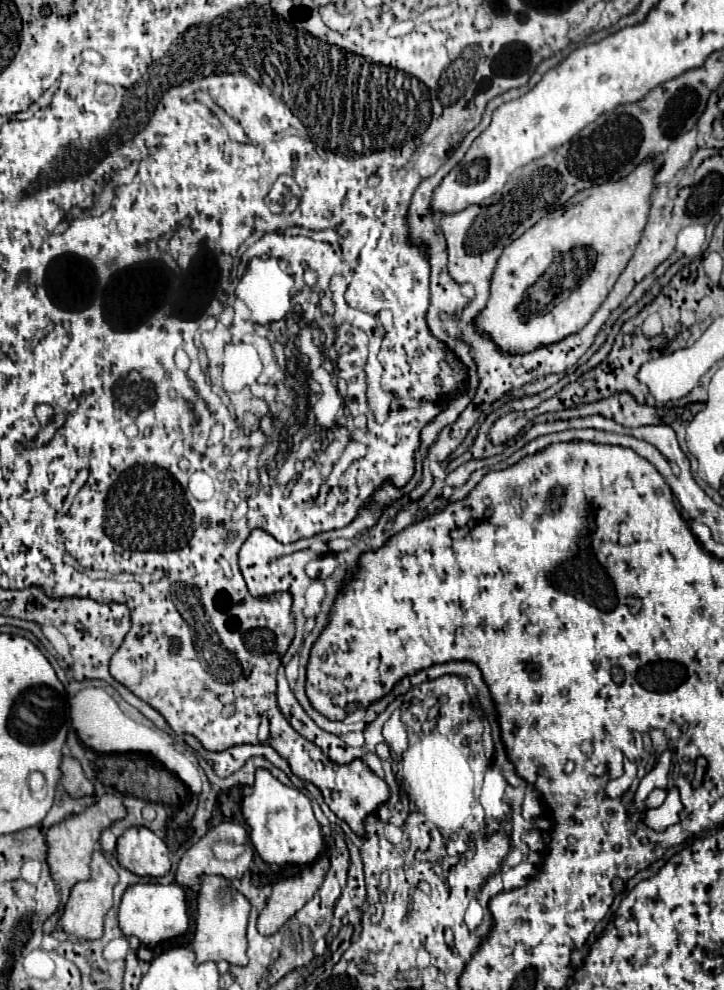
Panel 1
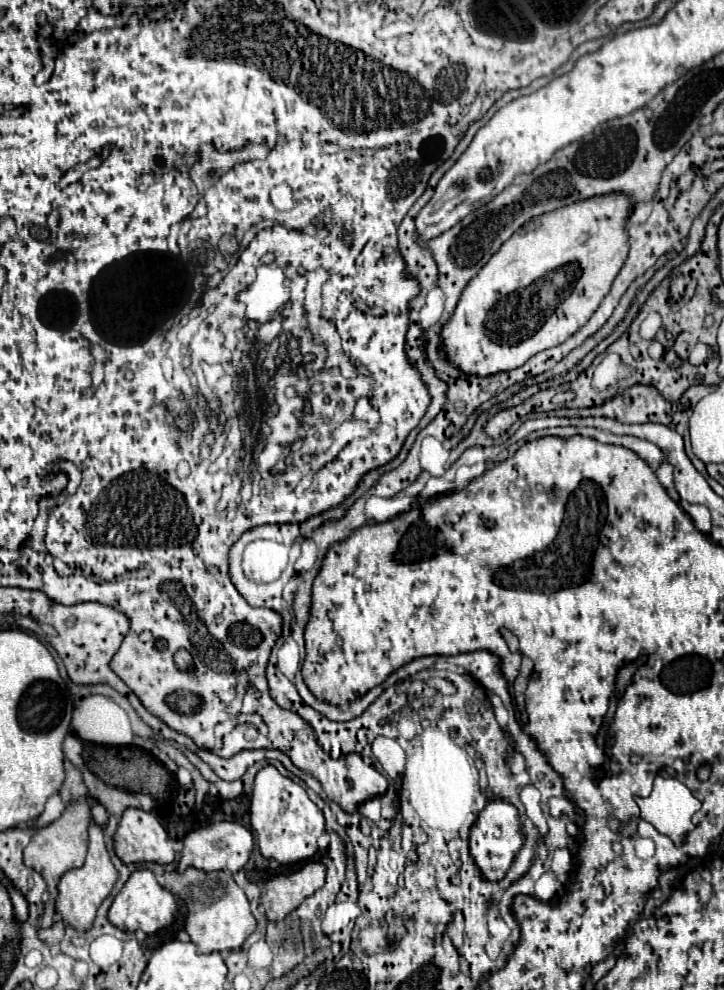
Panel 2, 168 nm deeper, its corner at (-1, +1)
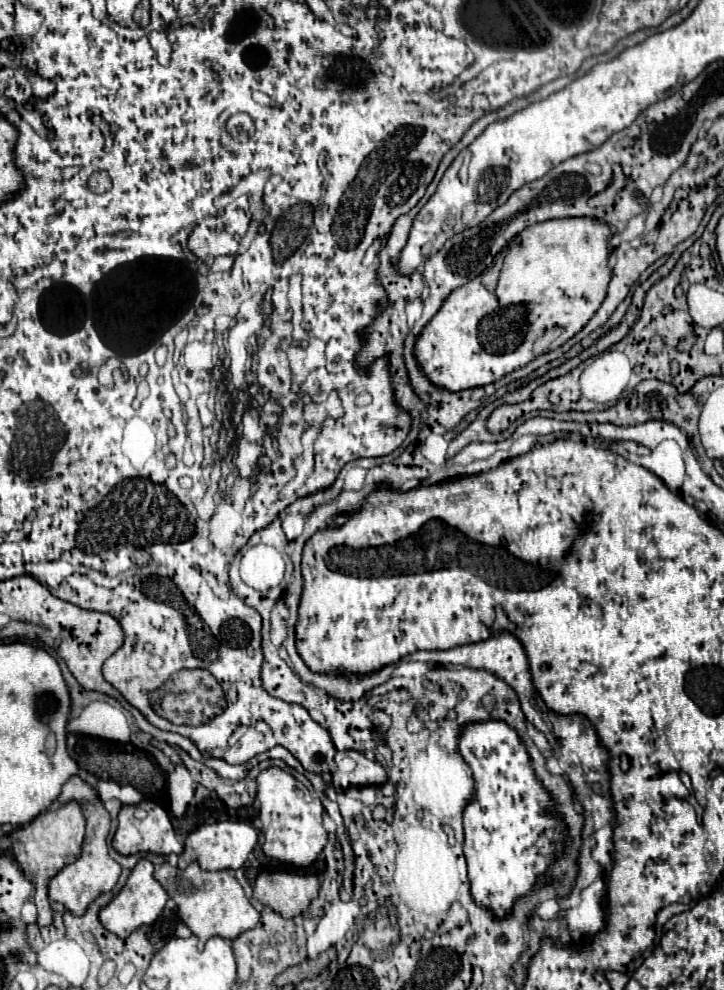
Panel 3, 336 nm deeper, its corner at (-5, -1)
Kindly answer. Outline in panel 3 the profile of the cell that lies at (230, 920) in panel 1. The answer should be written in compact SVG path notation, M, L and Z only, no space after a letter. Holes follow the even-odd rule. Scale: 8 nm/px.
M164 863L156 869L154 879L176 901L182 921L202 943L206 943L212 935L232 941L244 931L254 929L260 921L260 913L250 905L232 871L202 871L196 863L188 865L184 871L178 871L178 867L174 869L170 863Z

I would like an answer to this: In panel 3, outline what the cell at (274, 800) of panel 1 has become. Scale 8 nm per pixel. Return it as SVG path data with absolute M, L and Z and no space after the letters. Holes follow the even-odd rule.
M278 767L264 769L258 775L258 799L260 799L260 821L264 833L262 851L282 863L306 867L310 865L328 841L328 833L322 827L324 807L318 797L298 795L300 783Z

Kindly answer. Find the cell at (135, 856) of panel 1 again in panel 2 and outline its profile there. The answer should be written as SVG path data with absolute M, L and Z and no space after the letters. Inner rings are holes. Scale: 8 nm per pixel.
M126 809L116 835L114 851L124 863L172 863L174 861L173 840L160 825L158 817L144 809Z

